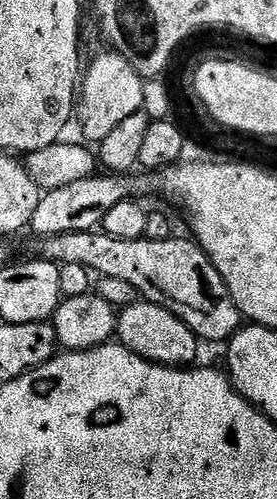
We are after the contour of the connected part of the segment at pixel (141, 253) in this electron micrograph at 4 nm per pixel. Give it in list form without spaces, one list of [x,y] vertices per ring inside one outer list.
[[[102,230],[78,231],[77,233],[65,233],[64,235],[53,235],[42,240],[38,254],[50,263],[64,264],[76,263],[85,265],[88,271],[99,277],[118,277],[120,281],[125,281],[137,289],[137,293],[146,302],[153,305],[161,305],[161,309],[169,309],[193,329],[193,333],[204,344],[220,343],[226,344],[241,326],[241,316],[239,306],[233,301],[221,273],[209,261],[209,257],[202,251],[199,244],[190,238],[178,239],[172,237],[165,241],[153,241],[149,237],[134,239],[133,241],[121,241],[108,235],[104,235]]]

